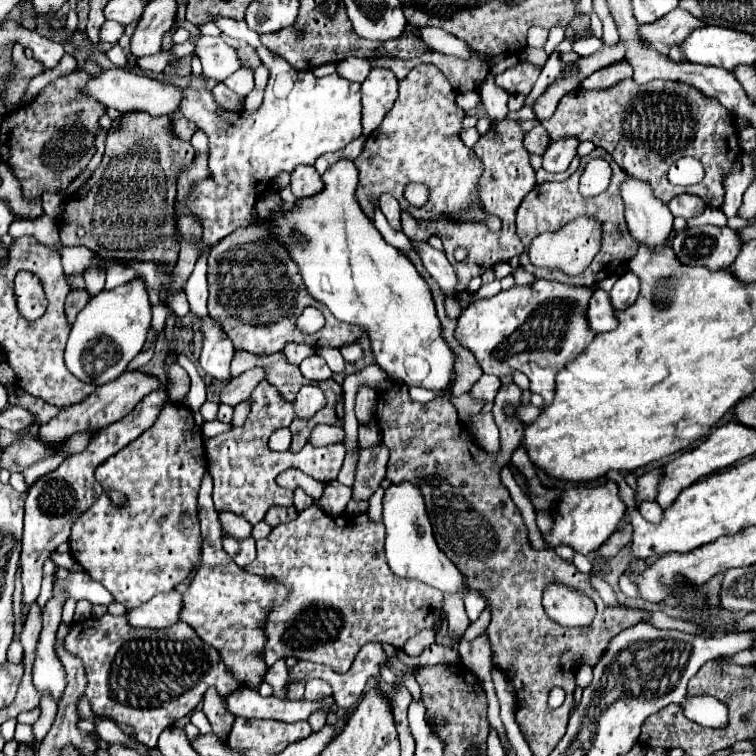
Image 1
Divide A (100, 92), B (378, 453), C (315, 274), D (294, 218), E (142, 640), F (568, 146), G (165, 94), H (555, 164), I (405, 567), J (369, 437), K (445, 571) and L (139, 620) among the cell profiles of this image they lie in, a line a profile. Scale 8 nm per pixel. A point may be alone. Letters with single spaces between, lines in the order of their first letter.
A G
B
C D
E
F H
I K
J
L

